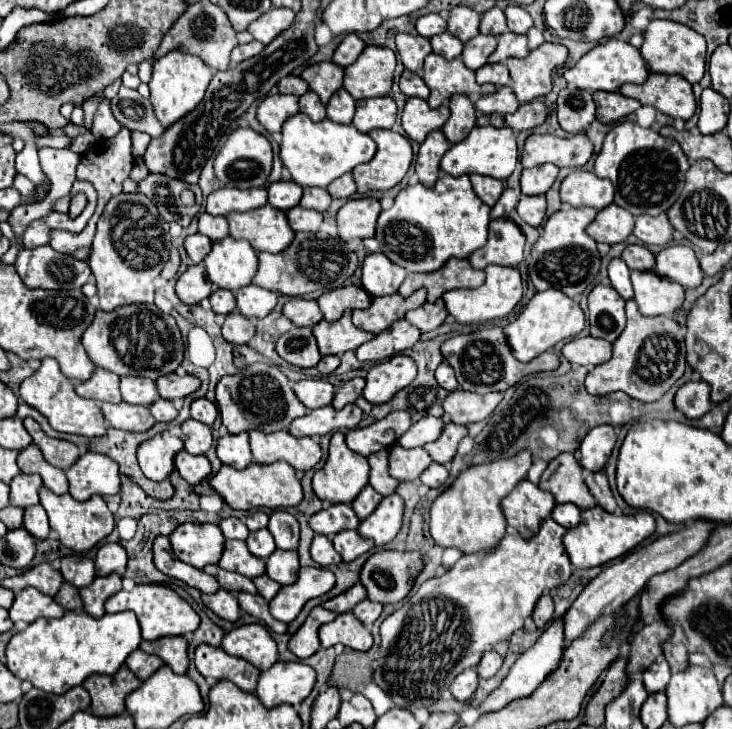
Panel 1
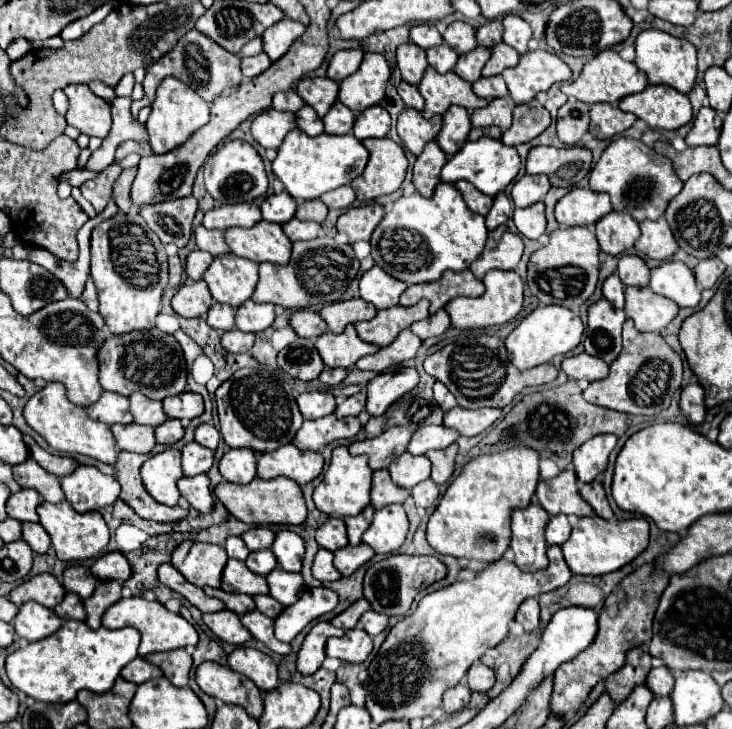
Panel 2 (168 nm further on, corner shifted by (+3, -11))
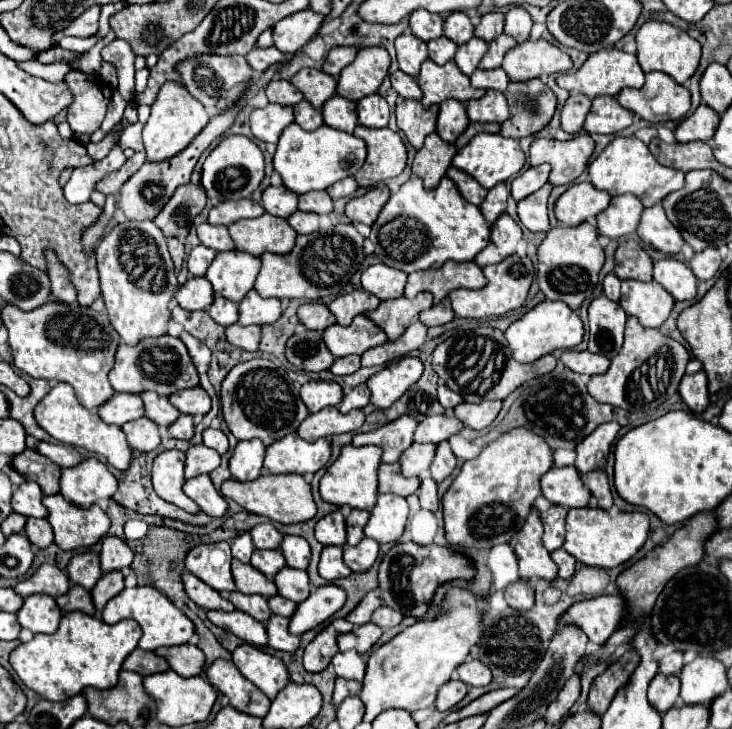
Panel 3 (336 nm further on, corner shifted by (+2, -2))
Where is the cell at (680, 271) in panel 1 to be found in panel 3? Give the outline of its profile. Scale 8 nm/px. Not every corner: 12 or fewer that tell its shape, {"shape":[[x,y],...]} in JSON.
{"shape":[[677,258],[655,262],[653,280],[675,300],[693,300],[695,274]]}

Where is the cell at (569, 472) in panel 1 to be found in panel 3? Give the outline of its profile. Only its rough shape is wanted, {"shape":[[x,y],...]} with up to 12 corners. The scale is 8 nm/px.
{"shape":[[575,466],[551,468],[543,496],[567,510],[589,506]]}

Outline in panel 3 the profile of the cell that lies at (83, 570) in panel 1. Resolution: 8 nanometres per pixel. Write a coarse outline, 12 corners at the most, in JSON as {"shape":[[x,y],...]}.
{"shape":[[83,552],[69,560],[73,584],[91,590],[103,572],[95,554]]}

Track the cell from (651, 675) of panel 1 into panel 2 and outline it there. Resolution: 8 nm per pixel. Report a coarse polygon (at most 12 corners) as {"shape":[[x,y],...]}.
{"shape":[[668,667],[652,669],[646,685],[654,695],[670,695],[674,673]]}

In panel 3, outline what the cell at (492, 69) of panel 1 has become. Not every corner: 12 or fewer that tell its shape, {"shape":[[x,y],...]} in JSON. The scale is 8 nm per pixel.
{"shape":[[503,68],[475,70],[471,84],[483,90],[505,90]]}

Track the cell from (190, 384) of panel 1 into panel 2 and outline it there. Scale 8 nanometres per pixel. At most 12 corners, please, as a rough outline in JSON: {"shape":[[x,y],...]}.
{"shape":[[186,391],[164,401],[172,419],[194,419],[204,413],[198,393]]}

